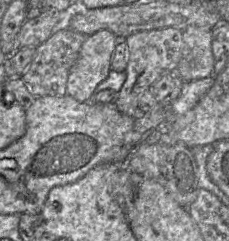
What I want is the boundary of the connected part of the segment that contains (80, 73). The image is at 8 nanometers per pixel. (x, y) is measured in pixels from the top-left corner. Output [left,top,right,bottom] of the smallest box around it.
[68,30,118,102]

